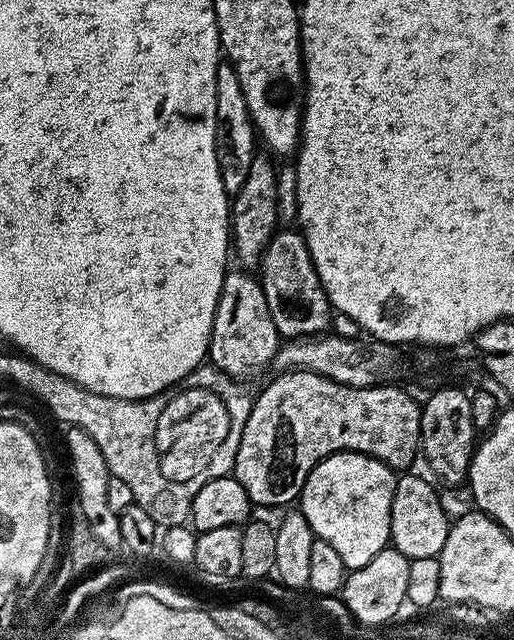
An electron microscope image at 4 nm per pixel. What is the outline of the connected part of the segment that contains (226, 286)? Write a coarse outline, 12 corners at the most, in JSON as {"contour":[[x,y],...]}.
{"contour":[[223,277],[207,354],[243,382],[281,337],[260,281]]}

